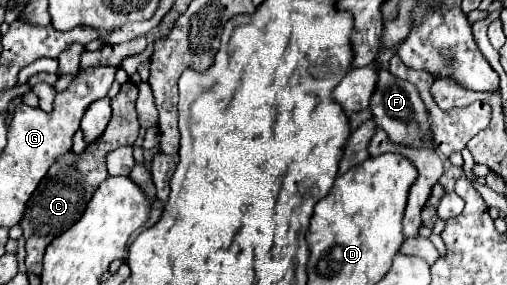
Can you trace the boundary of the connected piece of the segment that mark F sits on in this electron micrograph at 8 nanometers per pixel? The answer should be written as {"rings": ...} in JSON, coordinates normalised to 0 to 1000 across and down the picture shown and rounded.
{"rings":[[[757,232],[746,239],[742,309],[730,344],[730,393],[734,393],[738,435],[746,449],[761,456],[761,470],[769,477],[773,498],[797,498],[797,505],[824,512],[824,505],[832,505],[836,484],[852,491],[852,463],[844,442],[844,393],[836,379],[832,344],[824,337],[824,316],[809,288],[773,267],[765,253],[765,239],[757,239]]]}

